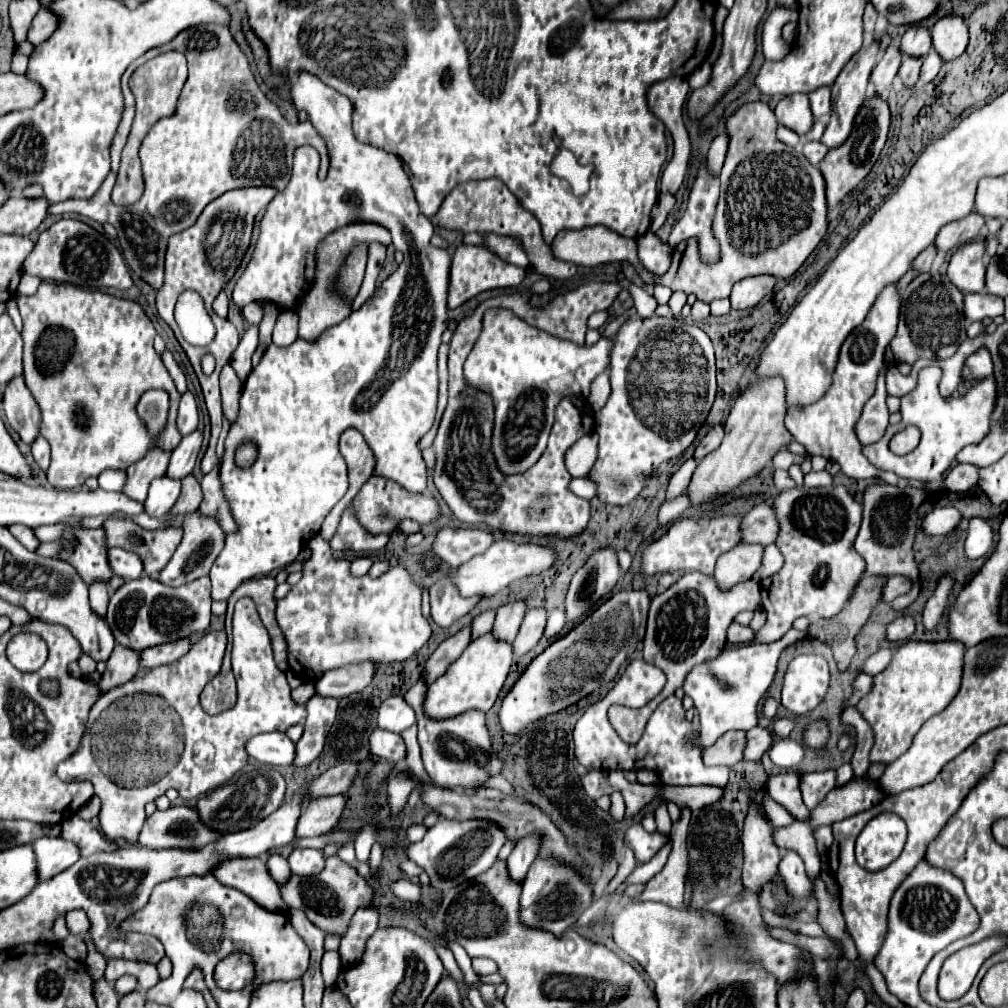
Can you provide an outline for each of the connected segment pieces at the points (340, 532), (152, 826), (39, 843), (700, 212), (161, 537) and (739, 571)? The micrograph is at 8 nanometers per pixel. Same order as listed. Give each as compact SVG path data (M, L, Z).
M348 506L340 518L336 534L330 540L330 546L336 552L374 552L384 548L388 538L390 534L370 534L366 528L362 528L354 508Z
M176 806L166 812L156 810L146 818L138 842L146 848L200 848L212 842L212 838L220 838L220 834L208 830L196 814L194 808Z
M38 838L32 842L32 850L36 854L36 874L40 882L60 874L80 858L76 846L62 838Z
M706 164L700 168L698 178L690 189L687 208L684 215L675 223L668 243L675 248L680 242L689 238L698 238L700 252L706 262L714 262L718 258L718 242L712 238L712 218L714 208L720 194L718 178L708 174Z
M110 518L104 528L108 536L108 546L120 546L124 550L136 552L142 558L144 572L150 578L156 578L156 574L160 574L160 570L168 564L184 534L182 528L164 528L148 532L132 520L120 518Z
M742 544L722 554L716 562L714 580L720 590L728 590L740 582L746 582L760 568L764 548L758 544Z

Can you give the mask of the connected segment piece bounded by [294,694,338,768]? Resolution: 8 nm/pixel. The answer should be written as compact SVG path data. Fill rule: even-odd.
M314 694L306 702L308 718L306 718L306 730L300 742L296 744L296 756L294 766L302 768L308 766L312 760L316 760L324 748L324 740L328 730L332 728L338 712L338 698L326 698Z

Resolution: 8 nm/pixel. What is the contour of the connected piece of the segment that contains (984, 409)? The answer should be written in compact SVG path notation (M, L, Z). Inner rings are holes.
M931 365L922 372L918 378L918 386L908 392L906 396L902 396L902 404L900 404L900 414L902 420L898 426L888 426L884 432L884 438L880 438L874 444L862 446L862 454L878 468L882 470L890 470L901 479L918 480L924 484L924 490L928 492L928 496L938 494L940 486L944 484L944 472L950 468L952 460L956 458L956 454L960 452L960 448L964 448L966 444L978 442L980 438L984 438L984 434L988 434L988 422L990 422L990 414L992 414L992 406L996 402L996 382L994 378L986 378L984 382L976 382L966 396L960 398L942 398L938 391L939 377L942 376L941 370ZM908 424L916 424L922 432L920 444L916 450L912 450L906 456L896 456L888 450L888 442L890 438L902 430Z

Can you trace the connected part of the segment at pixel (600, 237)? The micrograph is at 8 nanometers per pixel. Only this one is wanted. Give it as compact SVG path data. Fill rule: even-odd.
M594 226L594 228L584 228L584 230L562 230L560 234L556 234L554 242L550 244L550 250L552 250L552 256L556 260L572 262L572 264L578 264L578 266L598 266L598 264L604 264L604 262L630 262L630 264L636 266L642 280L652 284L652 274L646 272L642 268L642 264L638 262L636 240L618 236L616 232L612 232L604 226Z

